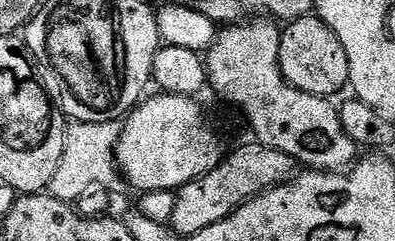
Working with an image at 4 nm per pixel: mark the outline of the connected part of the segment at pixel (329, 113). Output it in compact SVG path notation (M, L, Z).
M268 17L246 19L240 23L229 23L218 32L213 45L204 54L205 70L209 76L210 90L214 89L229 105L234 105L249 120L253 133L260 144L275 151L283 151L294 162L313 171L335 173L345 171L358 160L359 147L343 131L343 123L337 114L338 106L330 98L316 97L307 91L299 91L283 75L279 67L279 43L281 29L278 22Z

